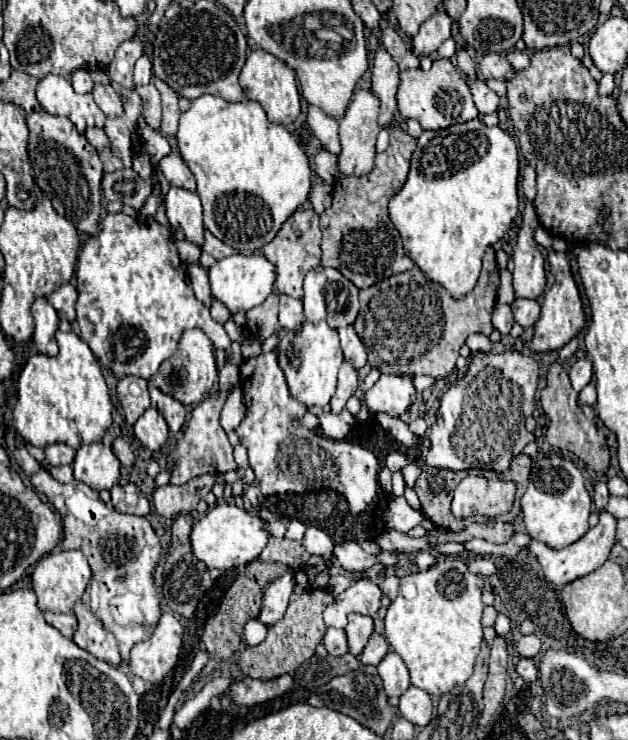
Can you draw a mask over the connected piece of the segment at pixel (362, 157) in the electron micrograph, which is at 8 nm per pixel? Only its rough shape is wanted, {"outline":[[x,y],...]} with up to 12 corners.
{"outline":[[356,89],[340,123],[340,175],[374,167],[380,101]]}

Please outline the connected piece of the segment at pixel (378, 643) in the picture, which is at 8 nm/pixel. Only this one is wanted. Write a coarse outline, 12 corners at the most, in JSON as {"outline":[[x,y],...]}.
{"outline":[[374,631],[360,653],[364,665],[378,665],[388,653],[384,635]]}

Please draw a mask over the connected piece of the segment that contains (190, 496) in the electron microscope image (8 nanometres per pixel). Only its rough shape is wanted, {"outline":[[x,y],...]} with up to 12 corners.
{"outline":[[200,475],[186,485],[154,491],[154,509],[166,519],[188,515],[216,483]]}

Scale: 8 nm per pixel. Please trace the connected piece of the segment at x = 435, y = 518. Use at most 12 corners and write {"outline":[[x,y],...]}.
{"outline":[[424,467],[416,481],[426,517],[436,527],[460,531],[450,511],[466,471]]}

